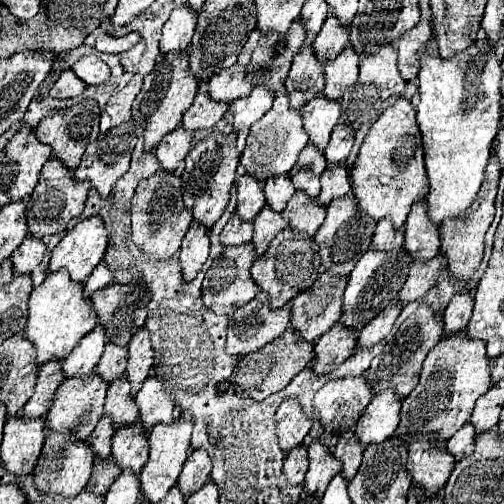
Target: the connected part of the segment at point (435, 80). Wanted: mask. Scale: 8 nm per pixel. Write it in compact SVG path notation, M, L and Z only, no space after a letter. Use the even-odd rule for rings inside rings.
M431 38L429 42L425 42L419 50L417 50L417 56L419 56L419 62L421 62L421 68L419 68L419 104L417 104L417 122L419 122L419 128L421 128L421 136L423 136L423 148L425 148L425 168L427 168L427 174L429 174L429 196L427 196L427 206L429 206L429 216L435 224L441 224L443 220L447 218L455 218L455 216L461 216L467 212L467 208L471 206L471 202L475 200L479 188L481 188L481 182L483 182L483 172L485 172L485 166L489 162L489 156L491 156L491 144L495 140L495 134L499 132L499 126L501 126L501 100L503 96L499 94L499 82L501 82L501 58L495 54L495 48L487 42L487 40L477 40L475 44L471 44L467 50L451 56L451 58L441 58L439 56L439 48L435 46L435 38Z

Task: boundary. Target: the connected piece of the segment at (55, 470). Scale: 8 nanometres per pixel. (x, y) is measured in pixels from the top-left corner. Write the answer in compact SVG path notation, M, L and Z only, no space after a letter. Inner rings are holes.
M51 432L45 438L41 456L39 456L37 466L33 470L35 488L41 492L55 492L55 494L61 494L63 498L71 500L87 486L93 464L95 464L95 454L91 450L89 442L83 442L77 436L67 434L67 432L63 432L63 434Z

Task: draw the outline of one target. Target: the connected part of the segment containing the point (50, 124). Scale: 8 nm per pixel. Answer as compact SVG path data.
M91 100L79 102L71 108L53 110L49 116L45 116L39 122L39 126L35 128L35 134L37 134L39 142L49 144L53 148L53 156L57 156L61 162L65 162L65 166L75 168L75 166L79 166L87 144L93 142L99 134L99 116L101 116L101 108L97 106L97 102L91 102Z

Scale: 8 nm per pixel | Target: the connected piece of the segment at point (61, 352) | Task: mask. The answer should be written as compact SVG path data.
M67 270L47 274L47 278L33 288L25 334L37 348L37 364L45 364L51 358L67 358L67 354L87 332L95 328L95 324L97 320L95 310L91 310L91 300L83 298L83 282L71 282L71 278L67 278Z

